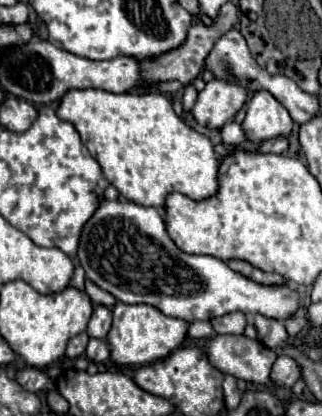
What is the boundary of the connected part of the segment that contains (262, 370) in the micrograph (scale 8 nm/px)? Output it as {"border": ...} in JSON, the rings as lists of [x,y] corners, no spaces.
{"border":[[[213,335],[205,343],[205,351],[207,359],[211,359],[221,373],[229,373],[243,381],[271,385],[269,371],[277,353],[259,339],[249,339],[245,335]]]}

